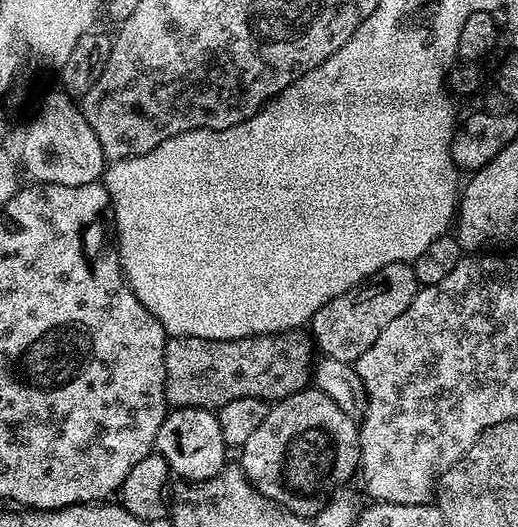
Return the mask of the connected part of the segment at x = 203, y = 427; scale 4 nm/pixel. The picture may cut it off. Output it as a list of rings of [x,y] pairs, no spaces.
[[[186,407],[173,408],[165,416],[163,423],[158,427],[155,452],[164,457],[169,470],[175,476],[177,473],[181,482],[195,483],[214,479],[214,475],[221,473],[229,460],[230,449],[224,444],[220,418],[213,410]]]

